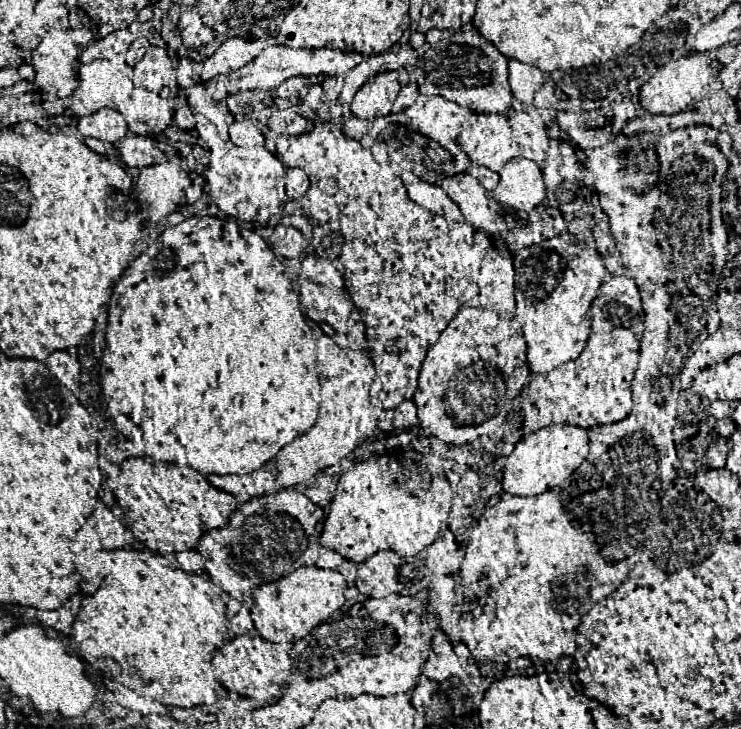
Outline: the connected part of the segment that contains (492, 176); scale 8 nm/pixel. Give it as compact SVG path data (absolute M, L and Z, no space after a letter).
M479 168L479 184L487 190L487 192L495 192L495 186L499 186L499 176L497 176L497 172L493 172L493 170L489 170L489 168Z

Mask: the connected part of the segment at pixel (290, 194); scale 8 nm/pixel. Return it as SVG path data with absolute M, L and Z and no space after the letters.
M287 168L285 172L285 186L287 186L287 198L299 198L307 190L307 176L301 168Z

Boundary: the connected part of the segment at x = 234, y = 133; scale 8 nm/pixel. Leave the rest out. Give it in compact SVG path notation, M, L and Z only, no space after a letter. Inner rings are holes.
M247 118L235 120L229 126L229 138L235 146L243 146L243 148L259 148L265 144L265 136Z

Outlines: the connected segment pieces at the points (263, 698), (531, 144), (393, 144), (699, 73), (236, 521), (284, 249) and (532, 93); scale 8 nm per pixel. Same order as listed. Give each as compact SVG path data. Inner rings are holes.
M255 630L235 636L233 640L225 642L211 658L213 672L217 682L225 690L233 690L243 698L253 698L259 704L268 703L273 698L279 698L287 679L287 672L291 670L291 658L283 646L277 646L265 638L261 638Z
M529 106L527 110L515 110L511 116L511 128L521 148L521 156L539 162L549 146L549 134L539 108Z
M421 94L415 104L403 112L389 112L383 118L377 118L369 134L377 144L399 152L409 164L411 172L429 184L439 184L447 176L455 176L467 170L469 158L457 146L457 132L469 114L467 108L441 98L441 96L425 96Z
M689 54L689 56L677 58L673 62L667 62L653 78L649 78L643 84L639 92L639 102L643 110L651 114L677 114L701 96L705 84L711 82L713 76L710 63L707 59L705 60L703 54Z
M277 488L241 506L225 526L207 530L197 544L197 552L209 562L207 572L211 578L233 598L241 598L249 588L259 586L259 582L279 580L293 568L307 548L307 536L321 516L321 506L313 504L297 488Z
M277 226L271 232L271 244L275 254L283 258L299 258L303 254L303 236L289 226Z
M509 60L509 86L519 102L533 104L535 96L543 90L547 80L549 76L543 70Z

